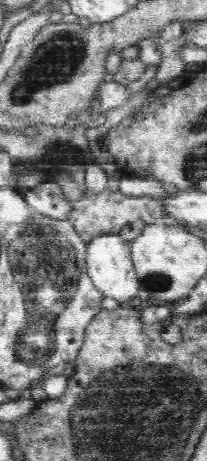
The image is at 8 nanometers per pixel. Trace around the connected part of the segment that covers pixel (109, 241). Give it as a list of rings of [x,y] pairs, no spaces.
[[[104,233],[104,235],[93,237],[87,242],[85,262],[87,274],[104,297],[112,297],[121,305],[128,306],[129,301],[138,295],[141,286],[131,260],[131,247],[119,234]]]

